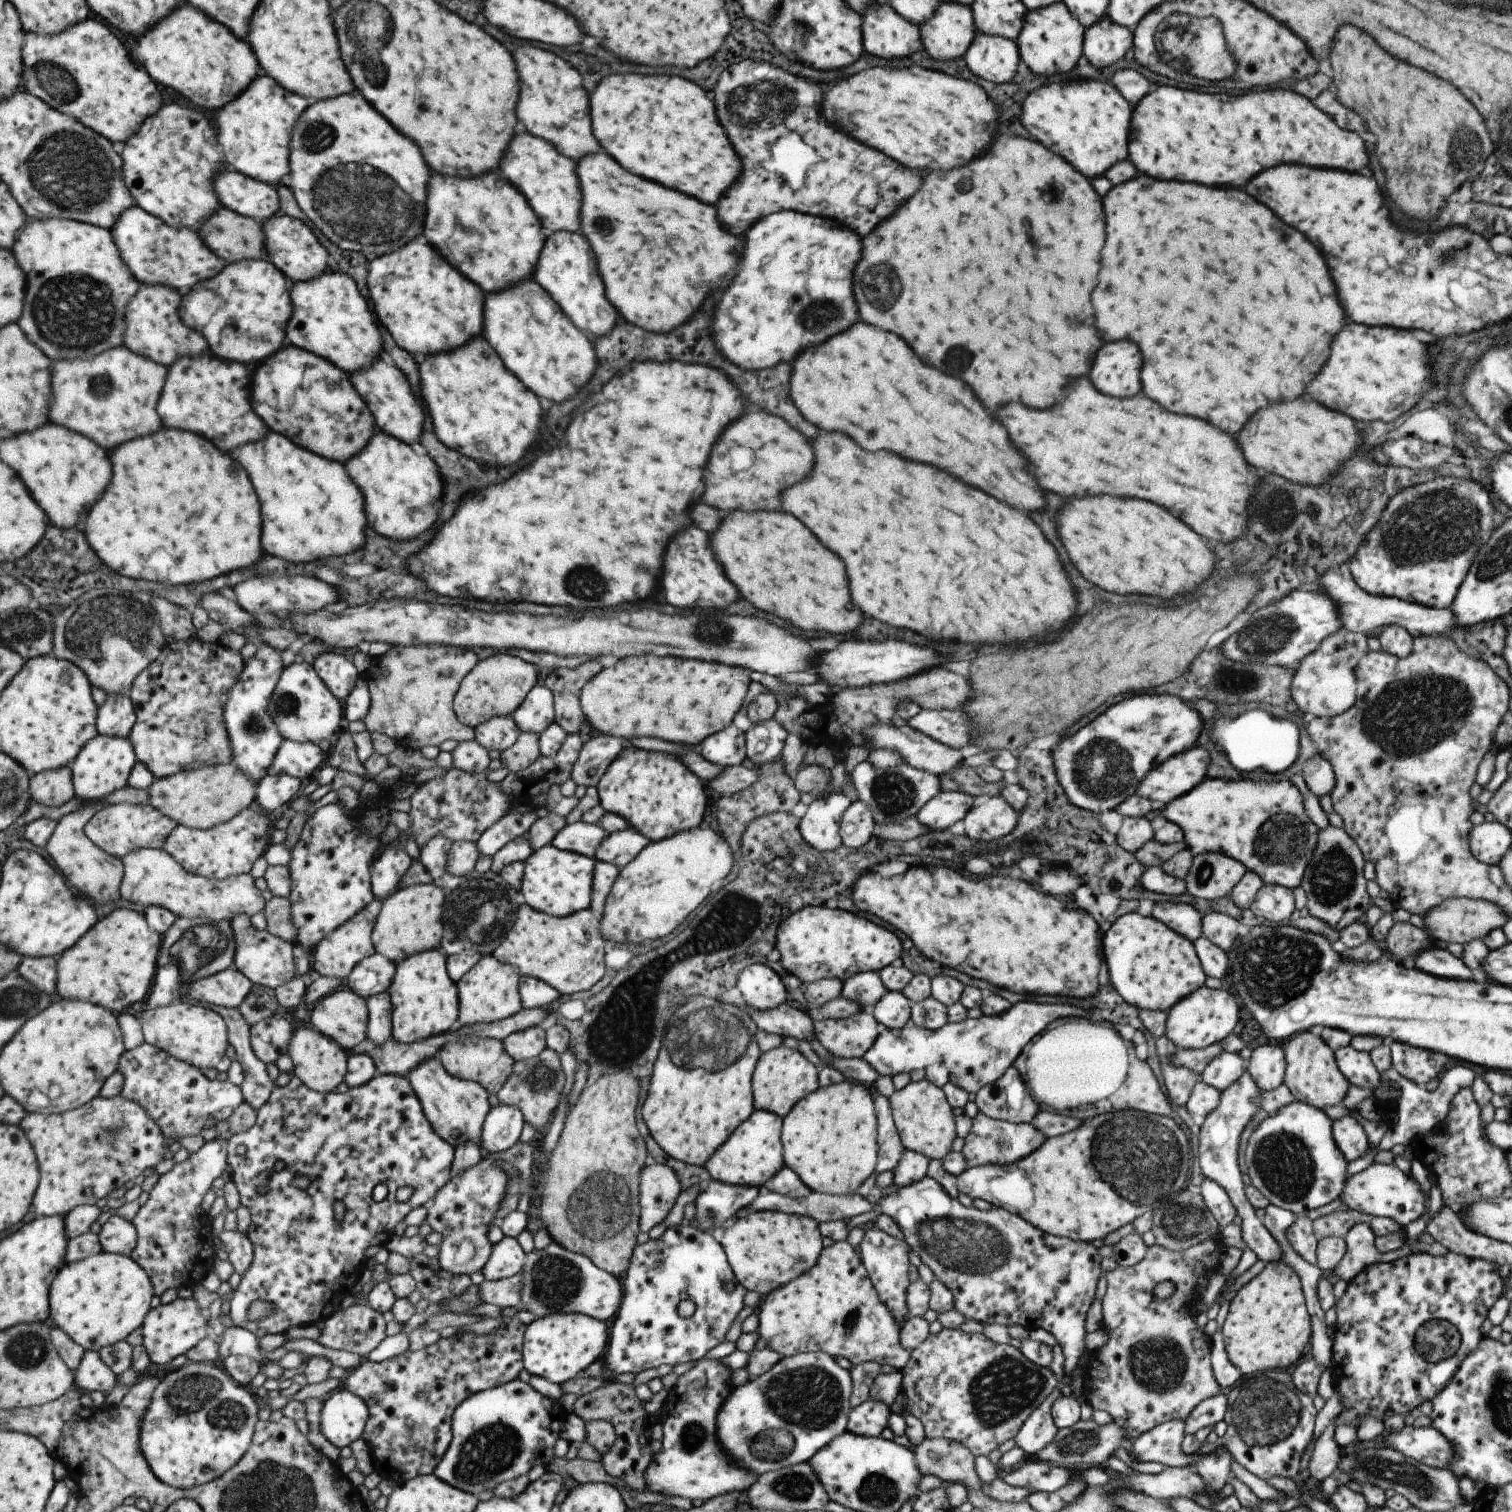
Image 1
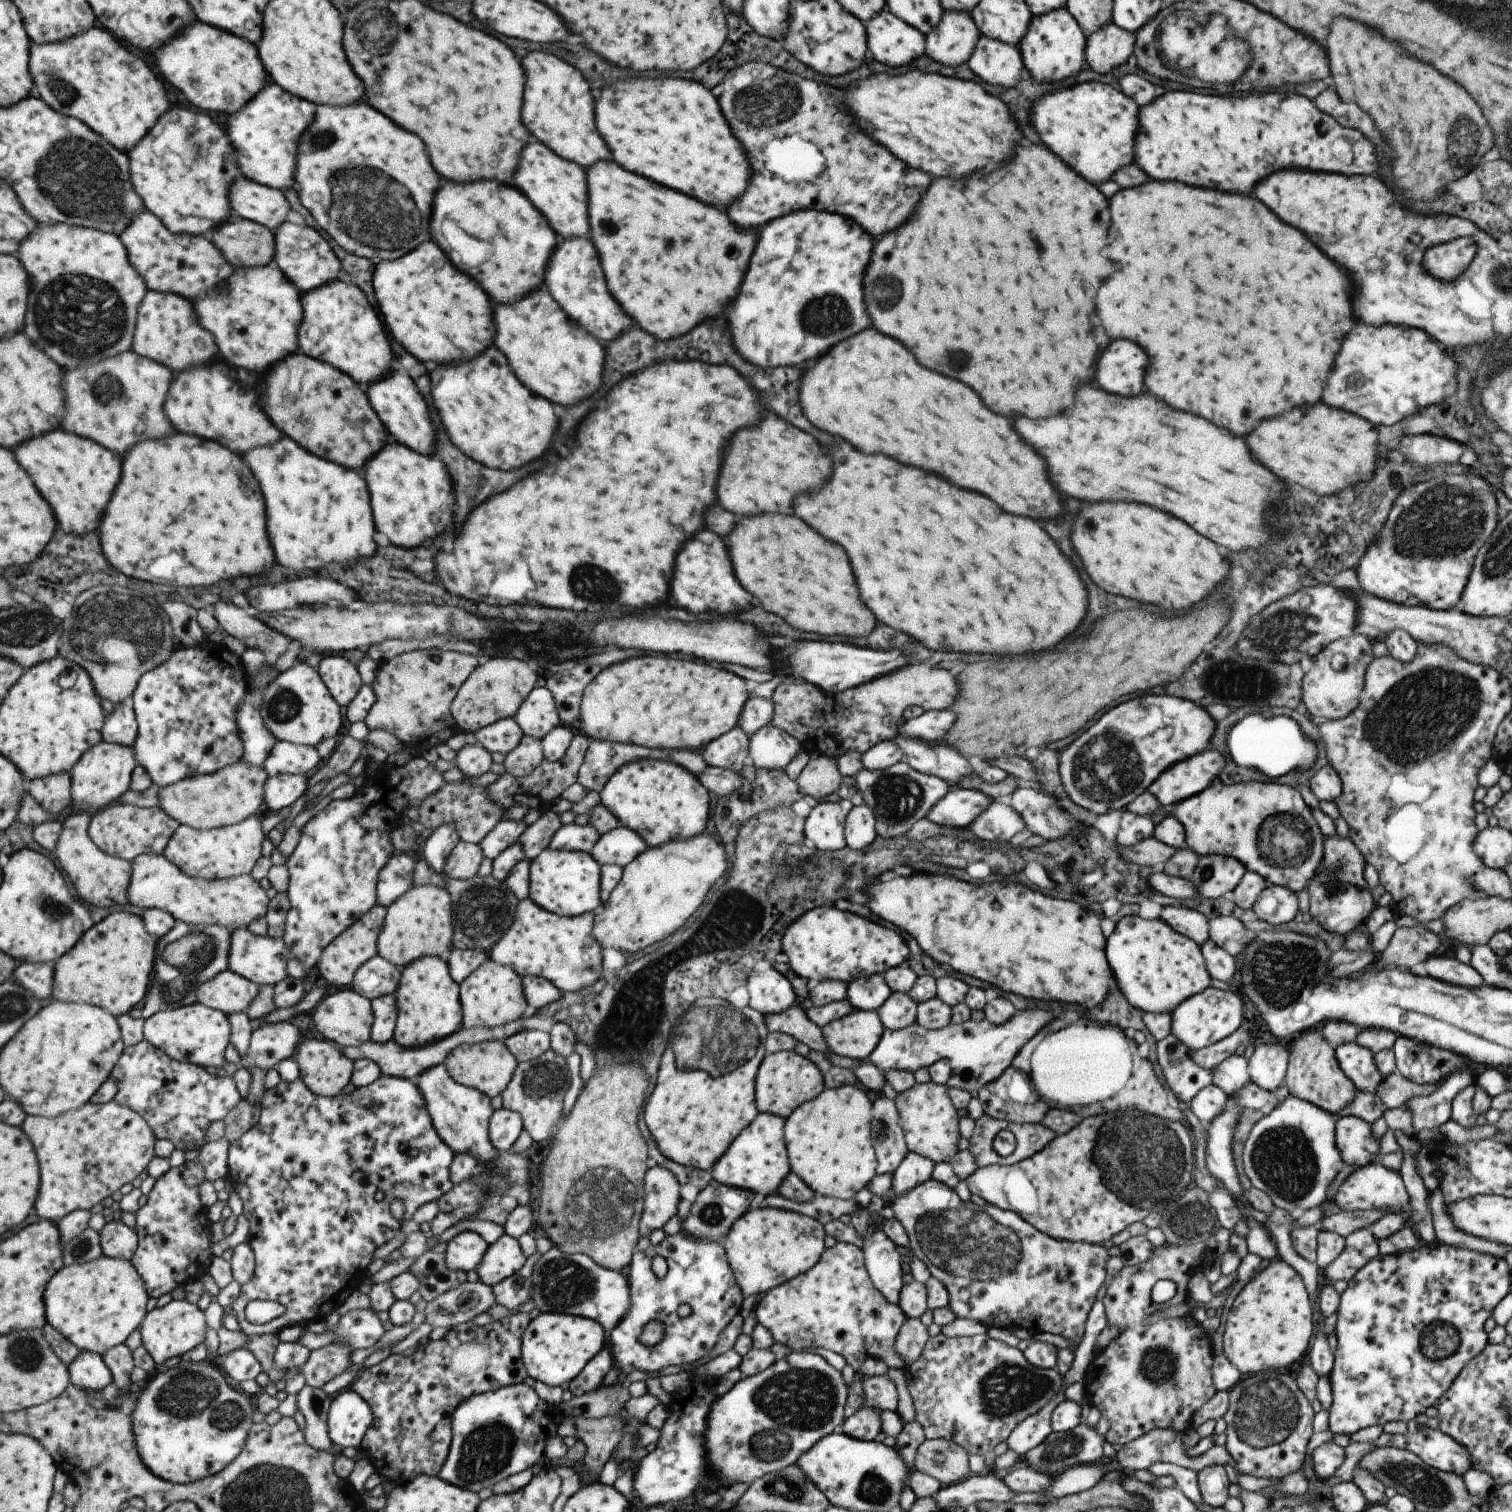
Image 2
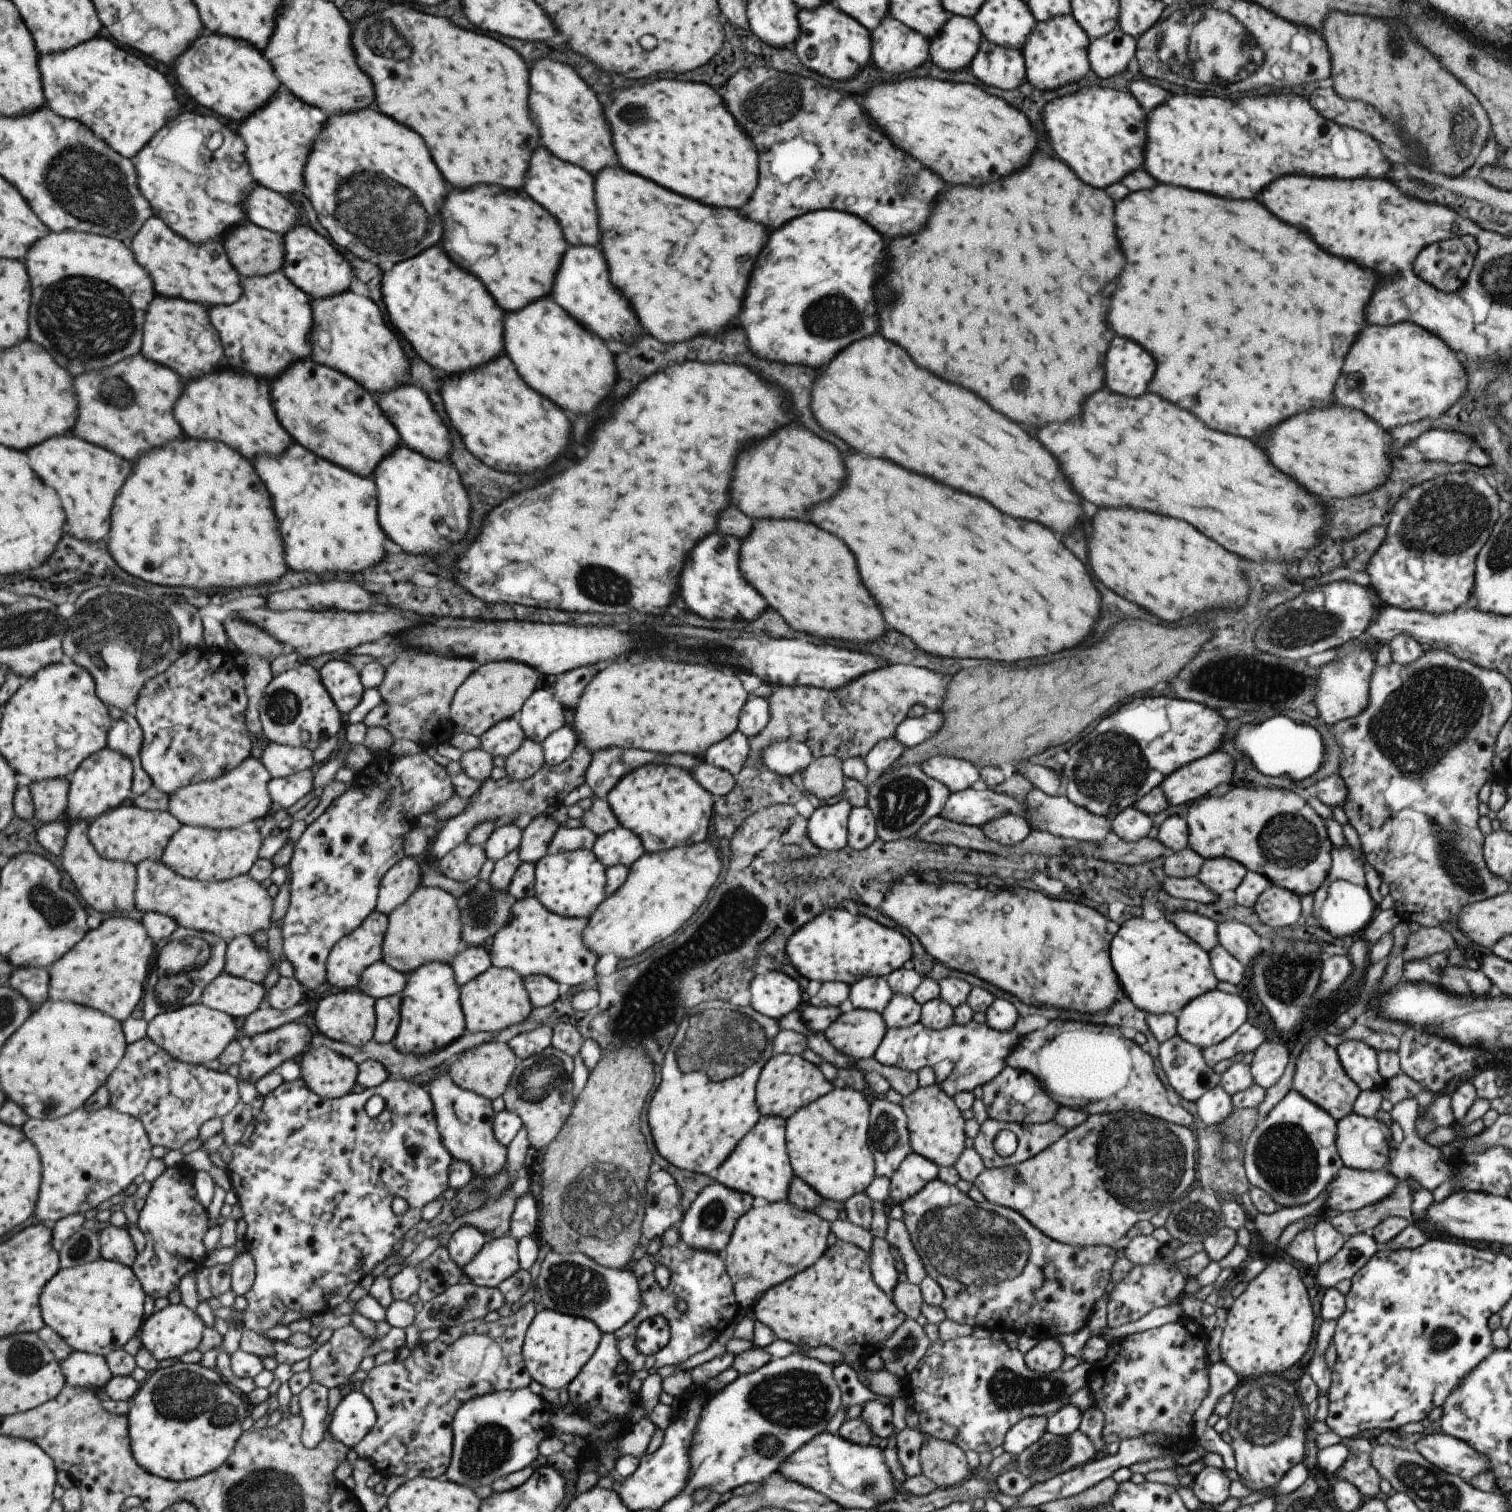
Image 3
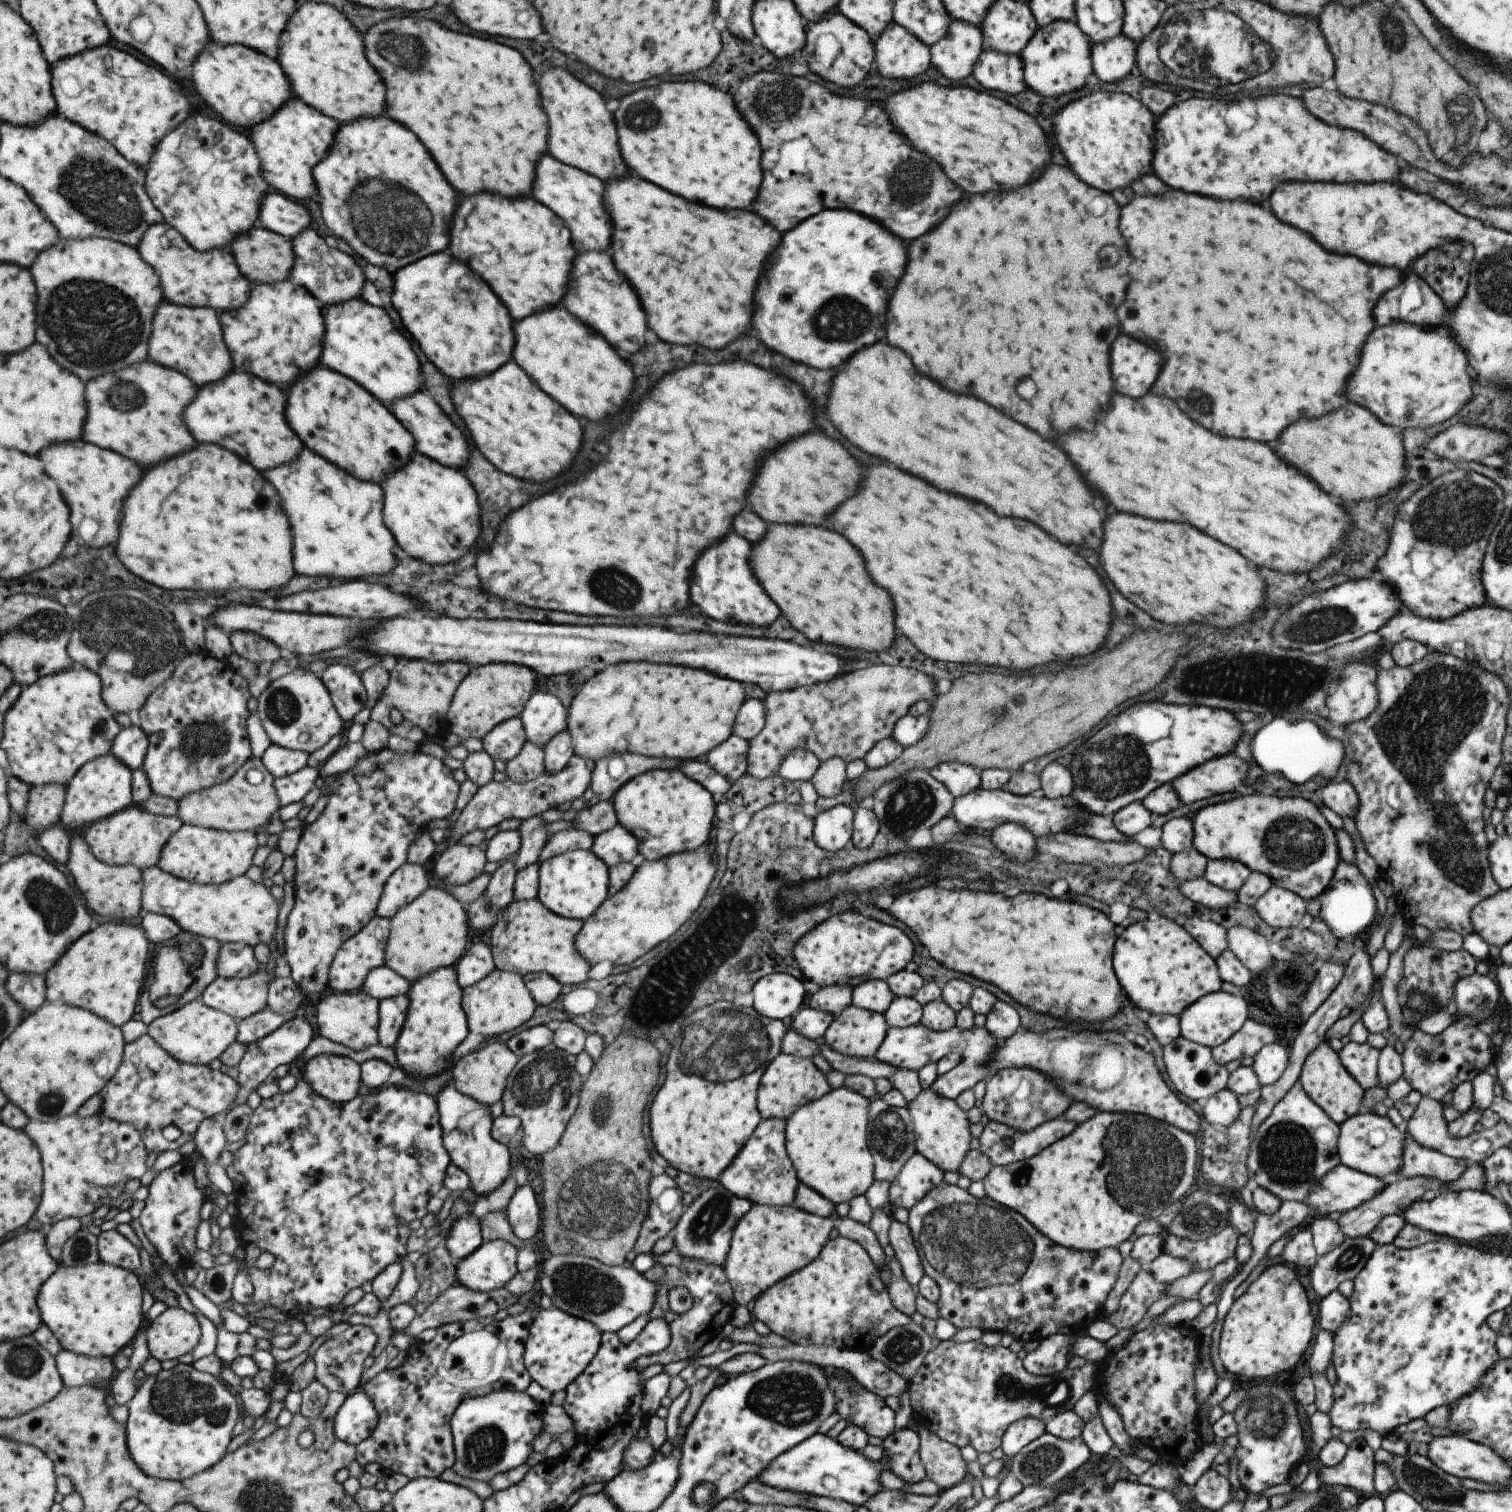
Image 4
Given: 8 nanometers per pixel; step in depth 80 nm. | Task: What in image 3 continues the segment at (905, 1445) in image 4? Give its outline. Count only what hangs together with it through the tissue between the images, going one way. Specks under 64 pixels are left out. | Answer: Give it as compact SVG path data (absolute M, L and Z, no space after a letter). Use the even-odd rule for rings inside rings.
M903 1428L896 1432L895 1452L897 1452L897 1460L901 1464L901 1470L905 1477L922 1474L918 1458L921 1442L923 1442L923 1434L917 1428Z

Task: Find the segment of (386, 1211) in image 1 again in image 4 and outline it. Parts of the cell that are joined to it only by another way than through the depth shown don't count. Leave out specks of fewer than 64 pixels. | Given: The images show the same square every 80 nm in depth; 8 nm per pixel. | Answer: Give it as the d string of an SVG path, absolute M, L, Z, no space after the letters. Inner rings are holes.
M298 1079L295 1087L289 1092L279 1092L273 1098L262 1100L254 1110L248 1131L247 1142L236 1152L233 1162L226 1167L229 1177L234 1183L237 1215L235 1220L241 1226L241 1245L246 1251L246 1264L249 1264L249 1278L253 1280L253 1302L261 1302L263 1308L268 1306L289 1316L296 1313L311 1312L317 1308L329 1308L341 1304L353 1288L372 1283L383 1270L399 1262L407 1256L407 1242L413 1235L409 1228L414 1220L421 1221L427 1216L427 1202L433 1196L440 1196L445 1189L449 1166L452 1156L449 1155L444 1144L444 1131L441 1126L440 1108L435 1097L424 1093L415 1093L408 1088L397 1085L384 1085L381 1089L369 1090L367 1096L357 1096L353 1101L331 1101L317 1094L305 1080ZM262 1252L275 1257L271 1268L261 1270L255 1266L257 1258Z

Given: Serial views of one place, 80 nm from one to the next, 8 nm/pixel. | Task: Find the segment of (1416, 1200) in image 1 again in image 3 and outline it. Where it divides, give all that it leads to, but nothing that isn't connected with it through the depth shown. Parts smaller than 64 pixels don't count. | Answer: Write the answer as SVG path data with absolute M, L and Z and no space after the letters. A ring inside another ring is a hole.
M1345 1166L1327 1184L1324 1206L1335 1212L1355 1211L1389 1196L1397 1180L1385 1169L1358 1170Z

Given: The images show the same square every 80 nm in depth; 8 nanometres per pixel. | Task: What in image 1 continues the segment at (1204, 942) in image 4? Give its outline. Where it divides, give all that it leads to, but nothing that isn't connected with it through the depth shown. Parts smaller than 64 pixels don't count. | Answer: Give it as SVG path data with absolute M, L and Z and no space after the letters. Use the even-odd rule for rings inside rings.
M1168 897L1163 902L1154 903L1150 916L1191 942L1202 935L1202 915L1191 905L1173 903Z

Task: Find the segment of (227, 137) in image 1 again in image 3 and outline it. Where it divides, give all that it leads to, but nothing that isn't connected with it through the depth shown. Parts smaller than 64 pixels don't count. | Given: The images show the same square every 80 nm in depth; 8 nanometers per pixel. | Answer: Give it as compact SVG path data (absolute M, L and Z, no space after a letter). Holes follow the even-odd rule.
M281 92L263 109L239 123L237 132L245 139L248 148L246 154L257 184L289 197L306 194L306 165L329 117L322 108L309 106L291 92Z

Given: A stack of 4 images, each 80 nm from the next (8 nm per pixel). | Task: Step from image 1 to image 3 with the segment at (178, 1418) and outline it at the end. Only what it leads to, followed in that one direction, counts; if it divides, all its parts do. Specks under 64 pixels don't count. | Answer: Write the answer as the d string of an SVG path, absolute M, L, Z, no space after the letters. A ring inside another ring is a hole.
M181 1360L172 1367L161 1368L156 1372L153 1372L151 1377L147 1378L142 1383L142 1388L130 1402L128 1418L132 1440L132 1450L135 1459L140 1463L140 1466L145 1468L145 1470L151 1472L151 1474L165 1478L166 1480L183 1482L210 1474L211 1472L219 1470L219 1468L223 1467L225 1462L228 1462L229 1458L233 1456L233 1452L237 1450L237 1444L239 1444L241 1436L243 1436L245 1432L245 1430L243 1430L243 1421L250 1416L251 1410L252 1407L247 1402L244 1395L232 1388L217 1368L206 1368L200 1363L183 1363Z

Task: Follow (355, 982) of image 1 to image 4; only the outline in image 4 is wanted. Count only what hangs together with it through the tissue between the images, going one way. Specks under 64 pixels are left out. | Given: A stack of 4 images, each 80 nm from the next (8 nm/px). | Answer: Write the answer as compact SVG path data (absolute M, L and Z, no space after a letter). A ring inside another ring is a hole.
M381 966L369 974L361 990L381 1001L395 998L395 996L408 995L411 986L412 983L400 976L395 970L389 966Z

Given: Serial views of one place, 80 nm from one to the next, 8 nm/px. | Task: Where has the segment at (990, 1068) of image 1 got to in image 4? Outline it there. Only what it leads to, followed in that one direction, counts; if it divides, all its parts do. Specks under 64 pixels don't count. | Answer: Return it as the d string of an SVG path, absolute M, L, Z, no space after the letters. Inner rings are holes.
M918 1023L904 1028L889 1027L874 1058L897 1069L917 1073L918 1069L930 1063L937 1063L941 1057L945 1057L947 1054L953 1052L959 1054L961 1060L957 1066L949 1072L945 1072L945 1075L937 1076L929 1086L929 1089L933 1090L937 1096L955 1101L961 1092L972 1090L977 1082L987 1080L992 1074L991 1070L987 1070L987 1062L991 1060L995 1050L997 1050L997 1038L993 1038L993 1034L988 1034L985 1028L971 1026L969 1030L961 1030L961 1028L953 1026L945 1031L933 1031Z

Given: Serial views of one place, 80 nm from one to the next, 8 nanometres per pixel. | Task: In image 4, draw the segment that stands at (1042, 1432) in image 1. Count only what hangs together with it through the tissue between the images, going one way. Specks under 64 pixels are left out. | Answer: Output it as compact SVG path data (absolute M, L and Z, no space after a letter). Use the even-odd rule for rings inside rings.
M1026 1417L1013 1422L1001 1438L1000 1448L1004 1458L1008 1459L1015 1456L1023 1446L1036 1440L1044 1433L1044 1422L1040 1419Z

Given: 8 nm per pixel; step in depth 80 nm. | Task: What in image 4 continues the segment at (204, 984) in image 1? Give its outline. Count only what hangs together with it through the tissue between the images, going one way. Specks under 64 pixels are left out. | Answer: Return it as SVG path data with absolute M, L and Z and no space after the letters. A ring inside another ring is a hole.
M261 942L261 944L253 946L253 954L259 962L257 972L245 979L218 977L201 997L206 1006L221 1010L239 1022L244 1021L245 1018L253 1017L267 1008L269 990L273 982L267 970L270 948Z

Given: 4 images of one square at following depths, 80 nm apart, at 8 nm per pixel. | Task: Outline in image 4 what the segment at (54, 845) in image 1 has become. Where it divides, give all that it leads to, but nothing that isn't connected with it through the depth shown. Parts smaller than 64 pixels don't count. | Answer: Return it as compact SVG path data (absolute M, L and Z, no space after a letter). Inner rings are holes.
M78 830L73 833L71 838L71 854L69 854L69 862L64 869L69 872L74 885L85 894L86 903L90 910L97 912L97 915L105 916L105 918L117 918L119 920L131 920L135 916L144 915L144 907L142 902L142 894L144 893L144 872L135 866L129 865L115 865L102 862L92 852L87 840L85 840L84 830Z

